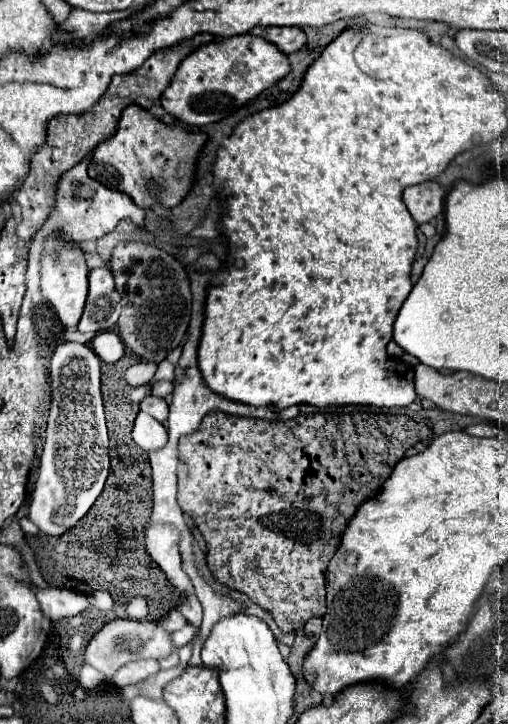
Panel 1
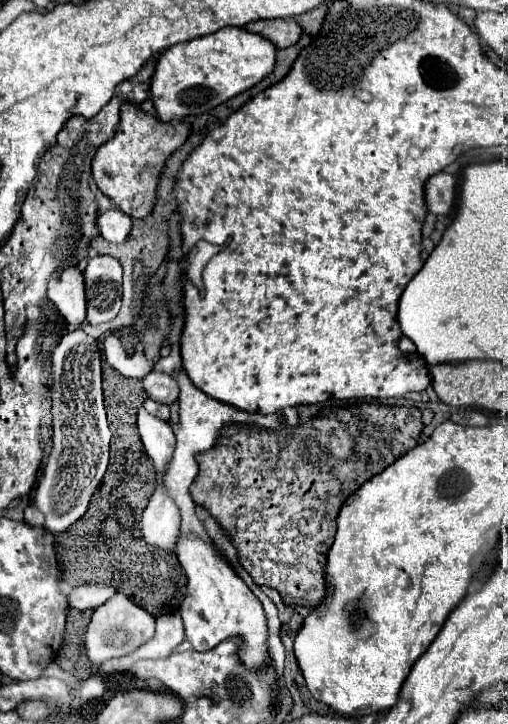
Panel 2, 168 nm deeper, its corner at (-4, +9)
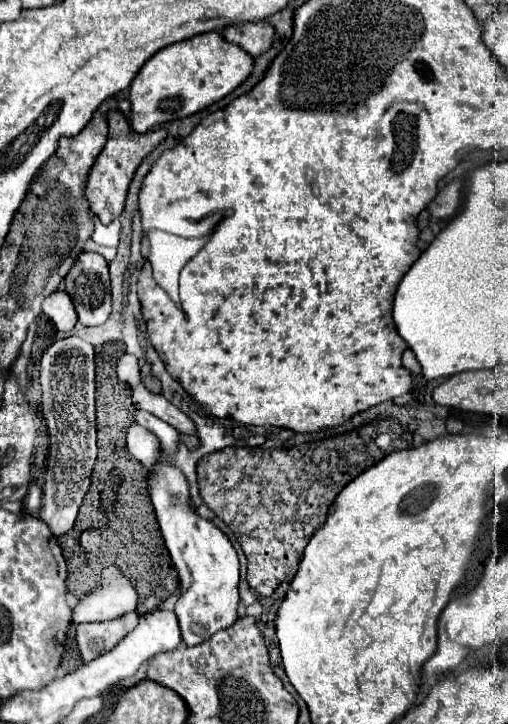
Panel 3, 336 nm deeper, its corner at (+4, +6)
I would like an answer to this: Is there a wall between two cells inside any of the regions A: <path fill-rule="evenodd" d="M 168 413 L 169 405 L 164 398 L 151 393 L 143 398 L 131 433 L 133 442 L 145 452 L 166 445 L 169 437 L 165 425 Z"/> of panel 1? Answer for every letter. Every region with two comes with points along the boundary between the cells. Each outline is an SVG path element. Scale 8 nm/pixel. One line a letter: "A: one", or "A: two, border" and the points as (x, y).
A: two, border (140, 411), (146, 411), (164, 423)

